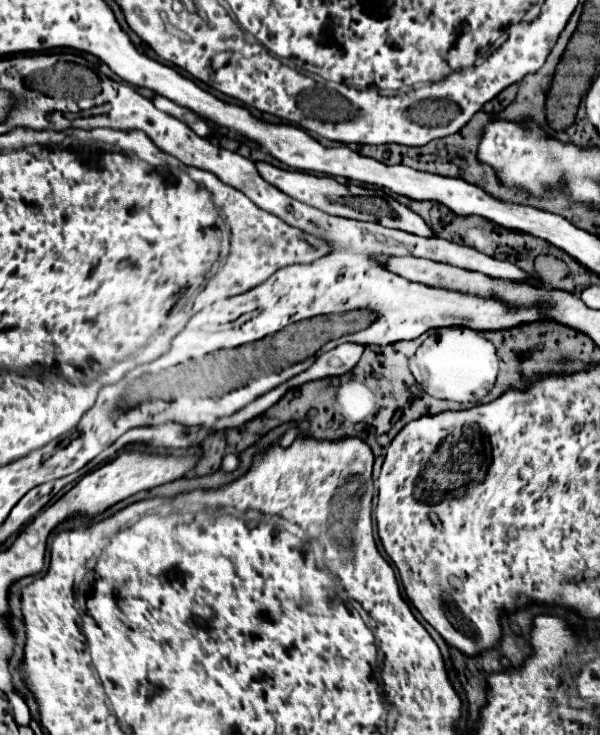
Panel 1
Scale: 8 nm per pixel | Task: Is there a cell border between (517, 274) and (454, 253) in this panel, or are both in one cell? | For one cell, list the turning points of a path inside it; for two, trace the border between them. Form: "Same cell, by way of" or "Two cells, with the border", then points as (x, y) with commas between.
Same cell, by way of (485, 264)

